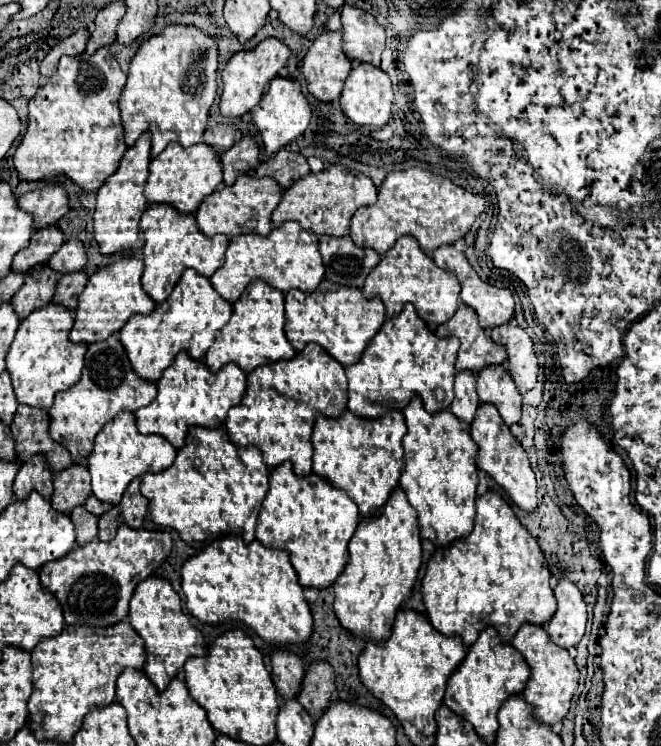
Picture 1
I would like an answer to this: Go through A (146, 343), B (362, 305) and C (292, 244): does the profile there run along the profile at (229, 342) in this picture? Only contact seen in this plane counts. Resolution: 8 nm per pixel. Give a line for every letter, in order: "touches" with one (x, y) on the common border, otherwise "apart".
A: touches (219, 330)
B: touches (285, 324)
C: touches (261, 279)

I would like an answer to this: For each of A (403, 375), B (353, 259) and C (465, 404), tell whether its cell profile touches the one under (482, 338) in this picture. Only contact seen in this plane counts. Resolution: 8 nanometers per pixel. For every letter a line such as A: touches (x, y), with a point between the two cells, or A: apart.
A: touches (458, 347)
B: apart
C: touches (468, 370)

